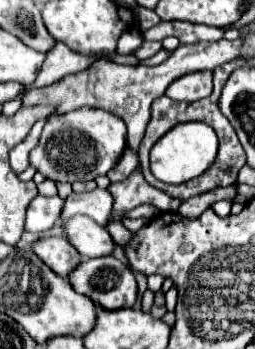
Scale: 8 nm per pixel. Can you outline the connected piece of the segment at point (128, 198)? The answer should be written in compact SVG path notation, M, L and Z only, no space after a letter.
M140 168L124 182L116 182L108 186L108 192L114 196L114 208L110 212L110 222L118 222L126 212L136 208L138 204L154 204L162 212L176 212L180 202L162 190L156 190L150 186L144 176L140 174Z

